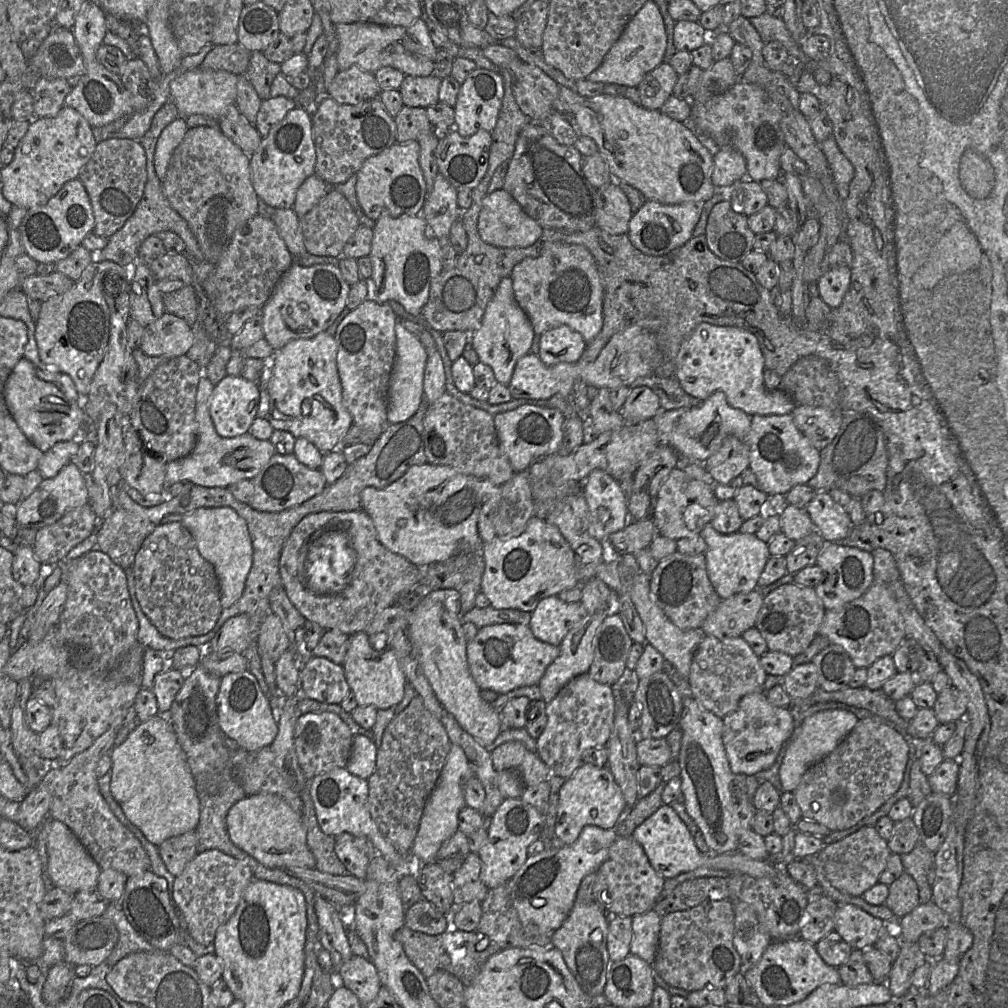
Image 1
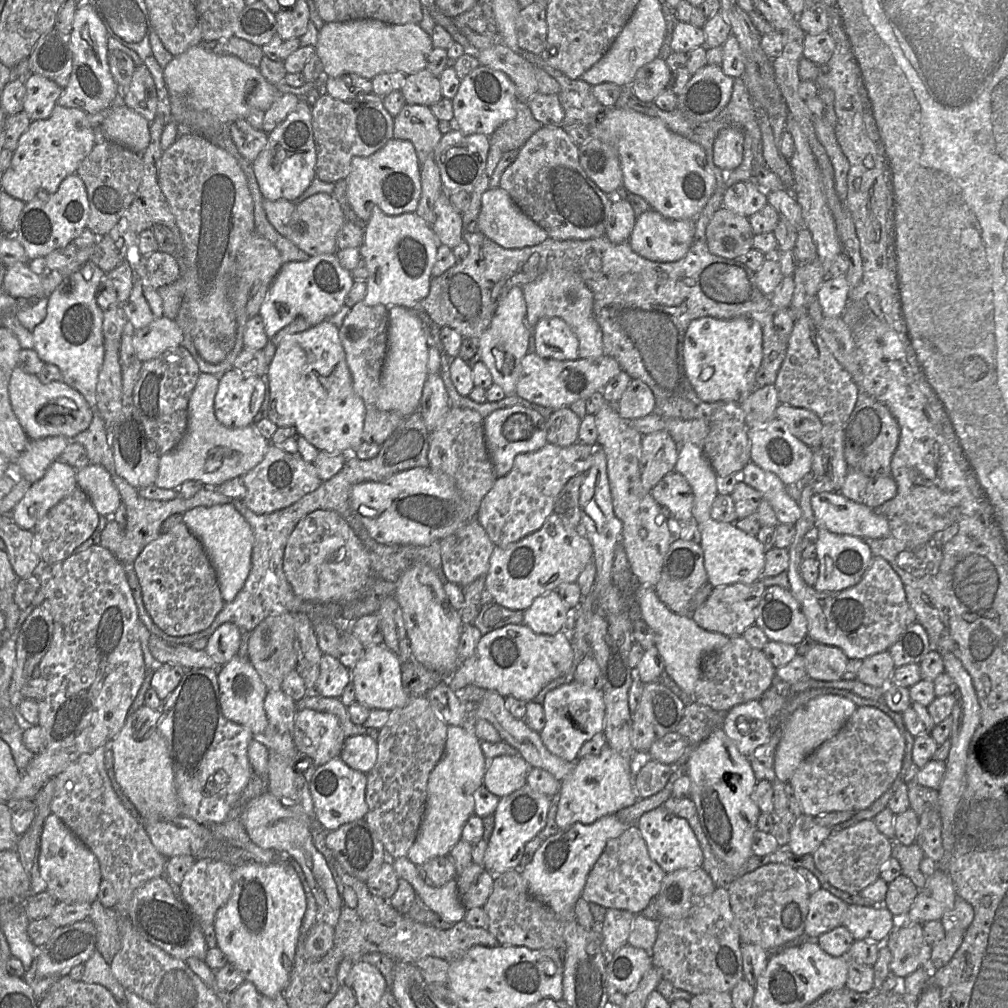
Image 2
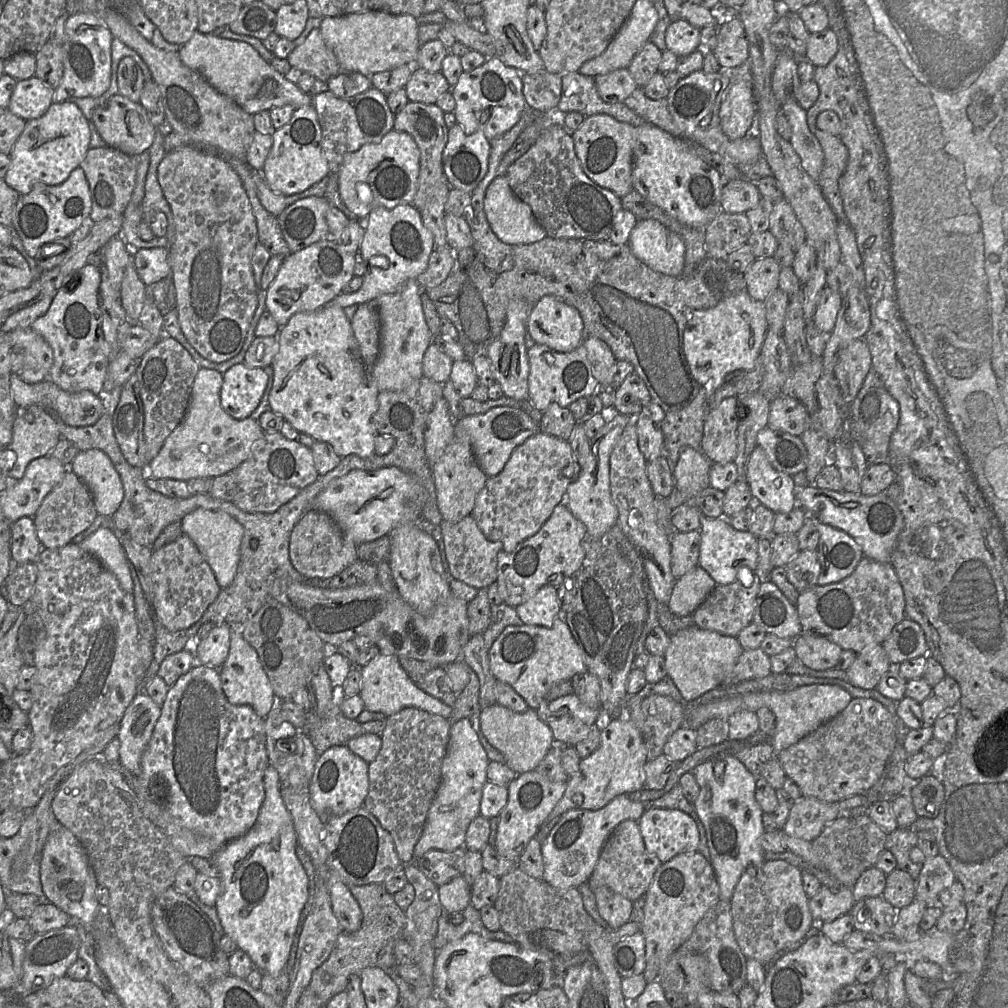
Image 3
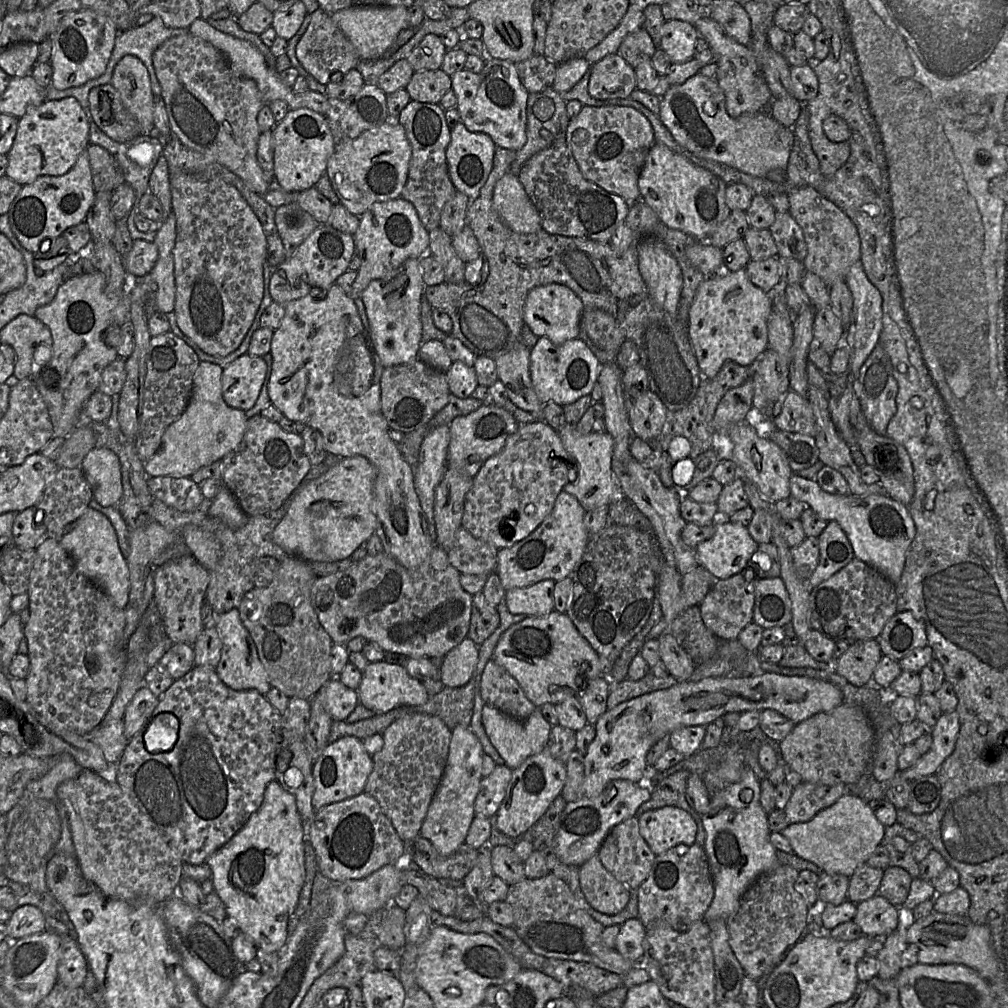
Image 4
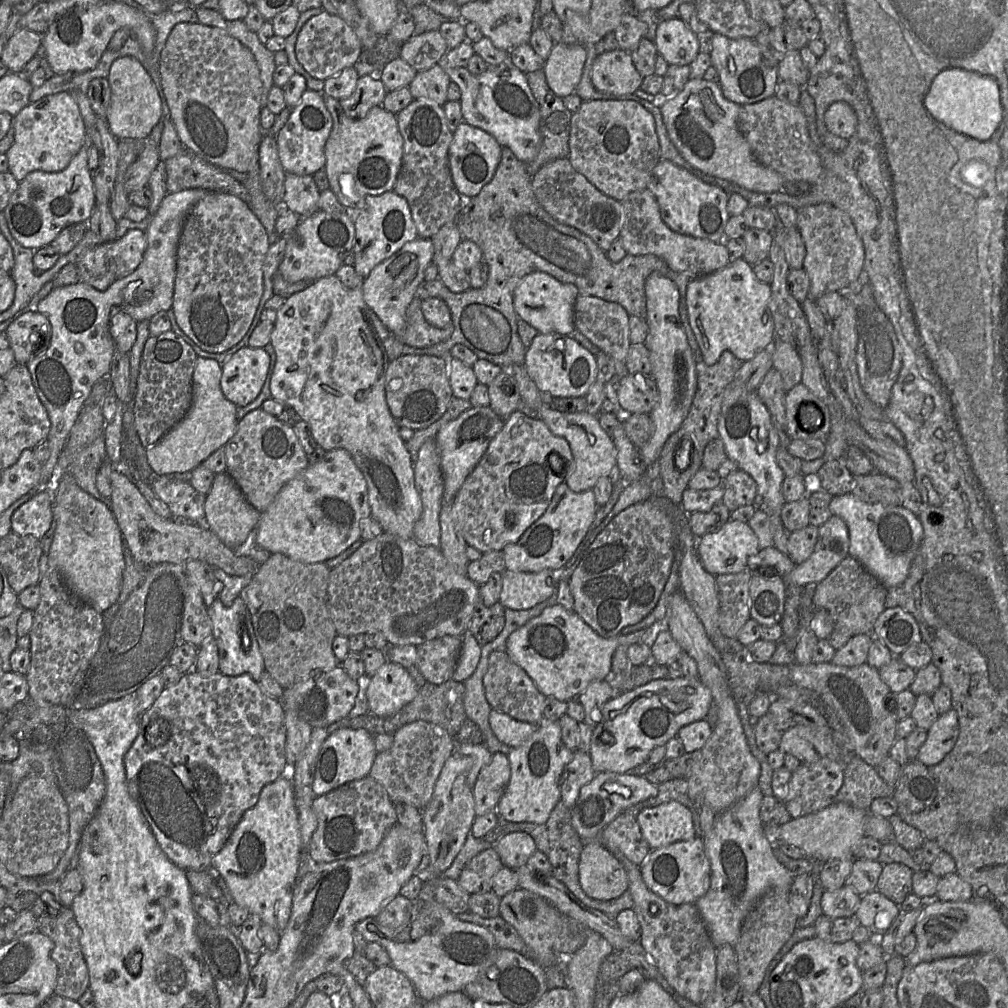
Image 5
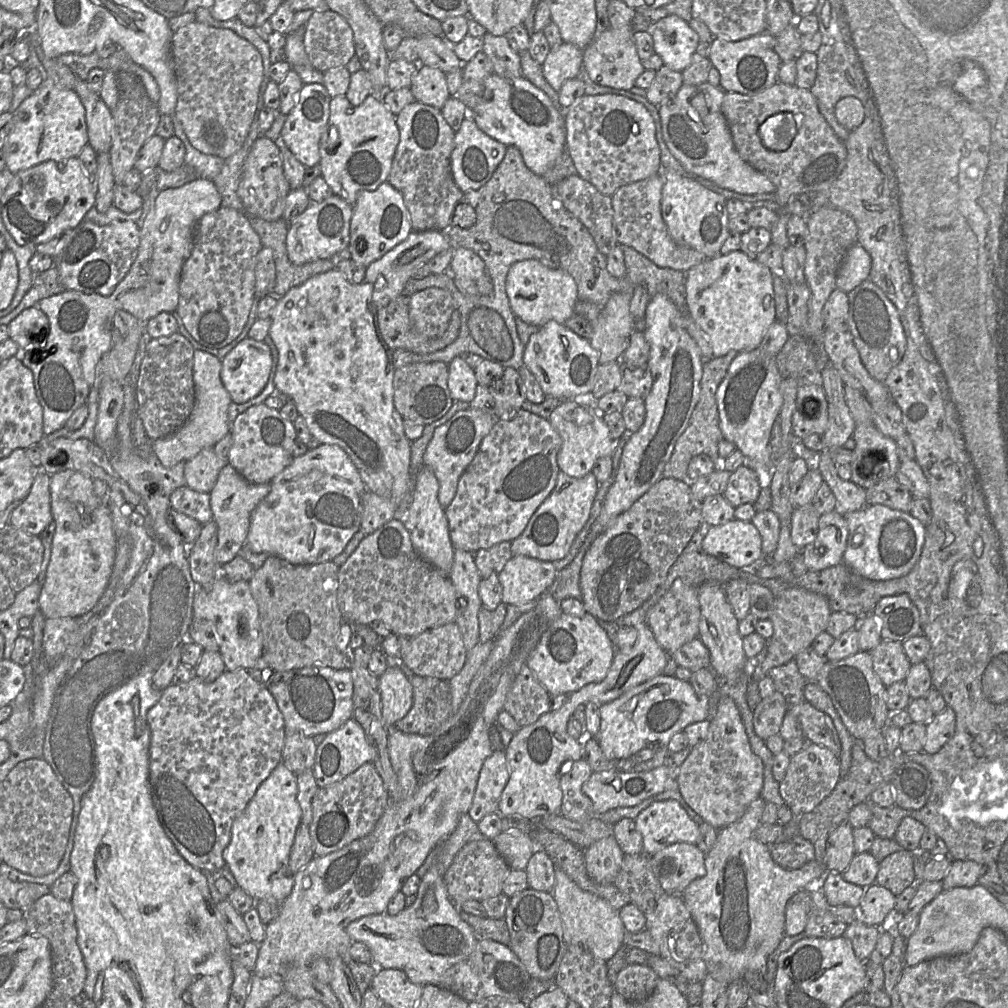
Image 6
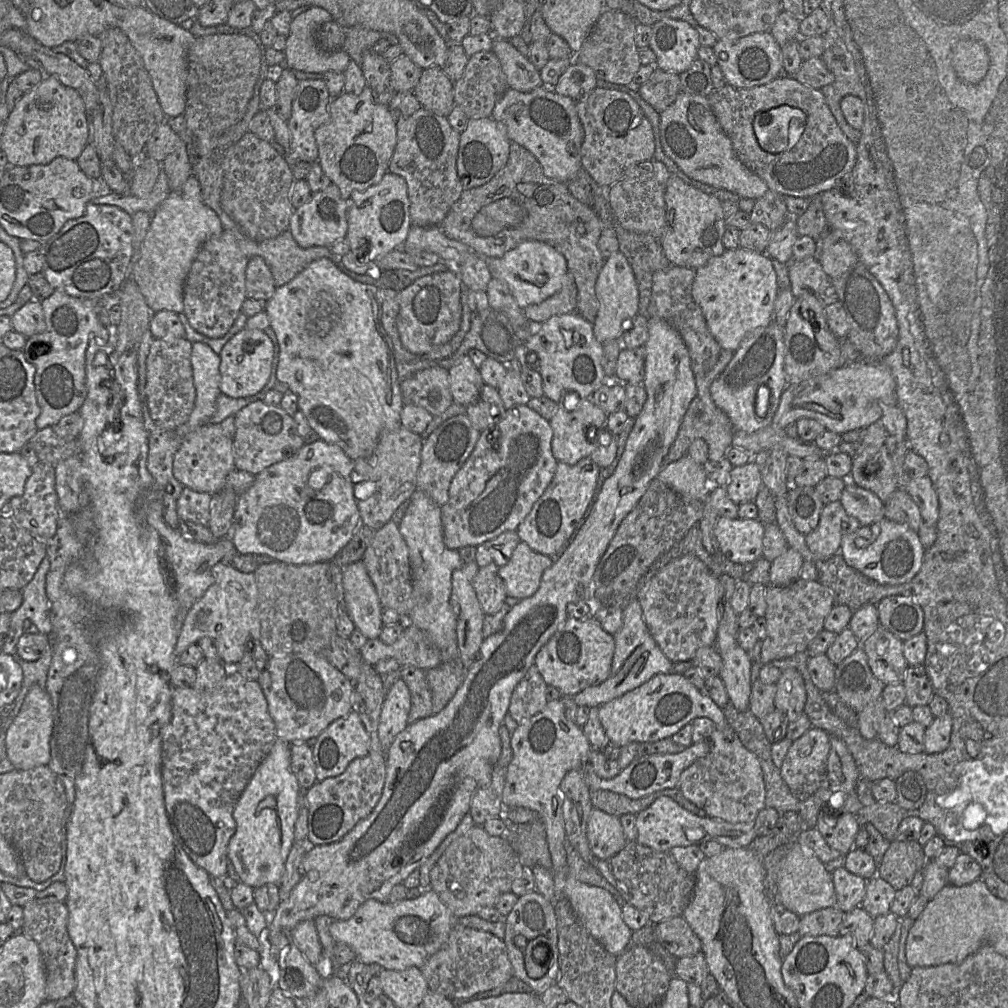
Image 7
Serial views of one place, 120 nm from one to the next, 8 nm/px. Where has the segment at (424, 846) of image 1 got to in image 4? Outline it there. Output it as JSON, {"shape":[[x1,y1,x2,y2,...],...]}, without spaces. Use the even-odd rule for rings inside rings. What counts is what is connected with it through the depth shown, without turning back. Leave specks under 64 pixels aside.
{"shape":[[456,726,452,730,449,755,443,777,429,806,427,815,422,824,420,835,429,840,436,850,443,856,456,852,465,843,469,828,476,814,474,804,480,789,482,776,482,763,484,751,482,745,470,727]]}

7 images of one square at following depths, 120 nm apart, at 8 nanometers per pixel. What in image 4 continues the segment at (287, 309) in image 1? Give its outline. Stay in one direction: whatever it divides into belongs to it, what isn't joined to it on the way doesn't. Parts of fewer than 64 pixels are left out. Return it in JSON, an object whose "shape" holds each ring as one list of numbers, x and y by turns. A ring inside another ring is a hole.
{"shape":[[328,223,318,224,290,257,274,268,269,283,272,301,285,305,307,295,323,299,338,276,348,270,348,263,354,254,352,235,338,231]]}

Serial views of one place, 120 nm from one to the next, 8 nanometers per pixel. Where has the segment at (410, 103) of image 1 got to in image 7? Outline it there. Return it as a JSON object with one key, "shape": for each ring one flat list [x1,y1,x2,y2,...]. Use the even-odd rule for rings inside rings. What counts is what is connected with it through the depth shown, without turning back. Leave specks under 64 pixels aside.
{"shape":[[441,67,423,69,413,92,422,108,446,118,455,105,454,82]]}

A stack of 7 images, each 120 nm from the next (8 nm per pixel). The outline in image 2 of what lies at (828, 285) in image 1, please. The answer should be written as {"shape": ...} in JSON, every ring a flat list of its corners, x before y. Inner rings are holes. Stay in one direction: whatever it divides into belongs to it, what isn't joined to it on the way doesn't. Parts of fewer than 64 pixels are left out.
{"shape":[[846,275,826,277,817,291,824,317,841,317,849,300,850,286]]}

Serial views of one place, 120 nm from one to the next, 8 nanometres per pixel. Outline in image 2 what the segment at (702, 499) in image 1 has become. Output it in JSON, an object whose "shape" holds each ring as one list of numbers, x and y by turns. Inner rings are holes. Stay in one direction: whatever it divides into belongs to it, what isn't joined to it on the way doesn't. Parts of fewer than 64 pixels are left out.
{"shape":[[675,470,666,474,651,490,655,501,669,510,677,524,693,520,694,495,686,479]]}

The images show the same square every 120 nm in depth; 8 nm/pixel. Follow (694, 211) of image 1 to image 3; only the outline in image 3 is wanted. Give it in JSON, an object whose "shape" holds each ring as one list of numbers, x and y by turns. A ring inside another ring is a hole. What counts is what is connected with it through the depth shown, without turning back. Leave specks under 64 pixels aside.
{"shape":[[654,219,638,220,628,245,639,260,654,271,680,276,684,273,685,245,681,237]]}

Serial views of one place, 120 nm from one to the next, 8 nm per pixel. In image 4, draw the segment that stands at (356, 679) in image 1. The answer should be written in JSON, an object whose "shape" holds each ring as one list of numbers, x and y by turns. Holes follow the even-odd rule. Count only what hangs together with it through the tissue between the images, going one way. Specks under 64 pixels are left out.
{"shape":[[384,659,367,665,357,692,360,703,376,713,386,713,402,706,423,705,429,698,422,682,411,677,405,667,388,663]]}

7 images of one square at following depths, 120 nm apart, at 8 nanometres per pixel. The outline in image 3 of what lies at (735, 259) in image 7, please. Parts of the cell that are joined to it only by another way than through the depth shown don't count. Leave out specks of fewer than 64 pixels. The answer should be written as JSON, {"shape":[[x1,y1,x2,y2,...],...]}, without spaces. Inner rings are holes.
{"shape":[[747,290,726,296,714,307,694,311,686,324,683,339,684,353,693,376,702,387,718,386,733,371,752,370,766,333,764,301,754,300]]}

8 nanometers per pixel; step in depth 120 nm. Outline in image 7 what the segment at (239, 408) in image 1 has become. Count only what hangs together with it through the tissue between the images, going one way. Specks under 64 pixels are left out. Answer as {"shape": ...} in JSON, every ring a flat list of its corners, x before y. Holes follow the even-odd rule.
{"shape":[[243,328,223,346,220,352,221,393,231,398,244,398,260,392,270,377,273,354,273,343,264,331]]}

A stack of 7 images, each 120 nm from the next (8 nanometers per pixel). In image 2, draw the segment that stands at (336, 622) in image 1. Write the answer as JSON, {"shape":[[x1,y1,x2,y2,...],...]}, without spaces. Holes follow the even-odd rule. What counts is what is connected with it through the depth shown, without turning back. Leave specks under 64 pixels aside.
{"shape":[[316,510,305,516,290,535,283,570,295,595,322,603,355,600,375,580,370,557,351,526,333,510]]}

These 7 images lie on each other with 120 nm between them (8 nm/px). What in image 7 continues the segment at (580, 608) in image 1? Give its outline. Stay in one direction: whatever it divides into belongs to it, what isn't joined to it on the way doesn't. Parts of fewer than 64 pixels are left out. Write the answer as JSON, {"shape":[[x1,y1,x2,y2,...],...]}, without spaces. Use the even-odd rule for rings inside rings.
{"shape":[[520,541,510,560,498,568,498,575,505,584,506,595,525,599,539,589,542,575,553,564,553,557,532,550]]}

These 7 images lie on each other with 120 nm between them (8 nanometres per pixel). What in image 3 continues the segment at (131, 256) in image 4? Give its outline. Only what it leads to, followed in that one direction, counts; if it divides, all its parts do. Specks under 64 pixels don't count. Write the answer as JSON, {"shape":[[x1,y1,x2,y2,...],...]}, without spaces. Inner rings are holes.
{"shape":[[141,248,134,255,134,264,139,278,147,287,171,276,167,248]]}

